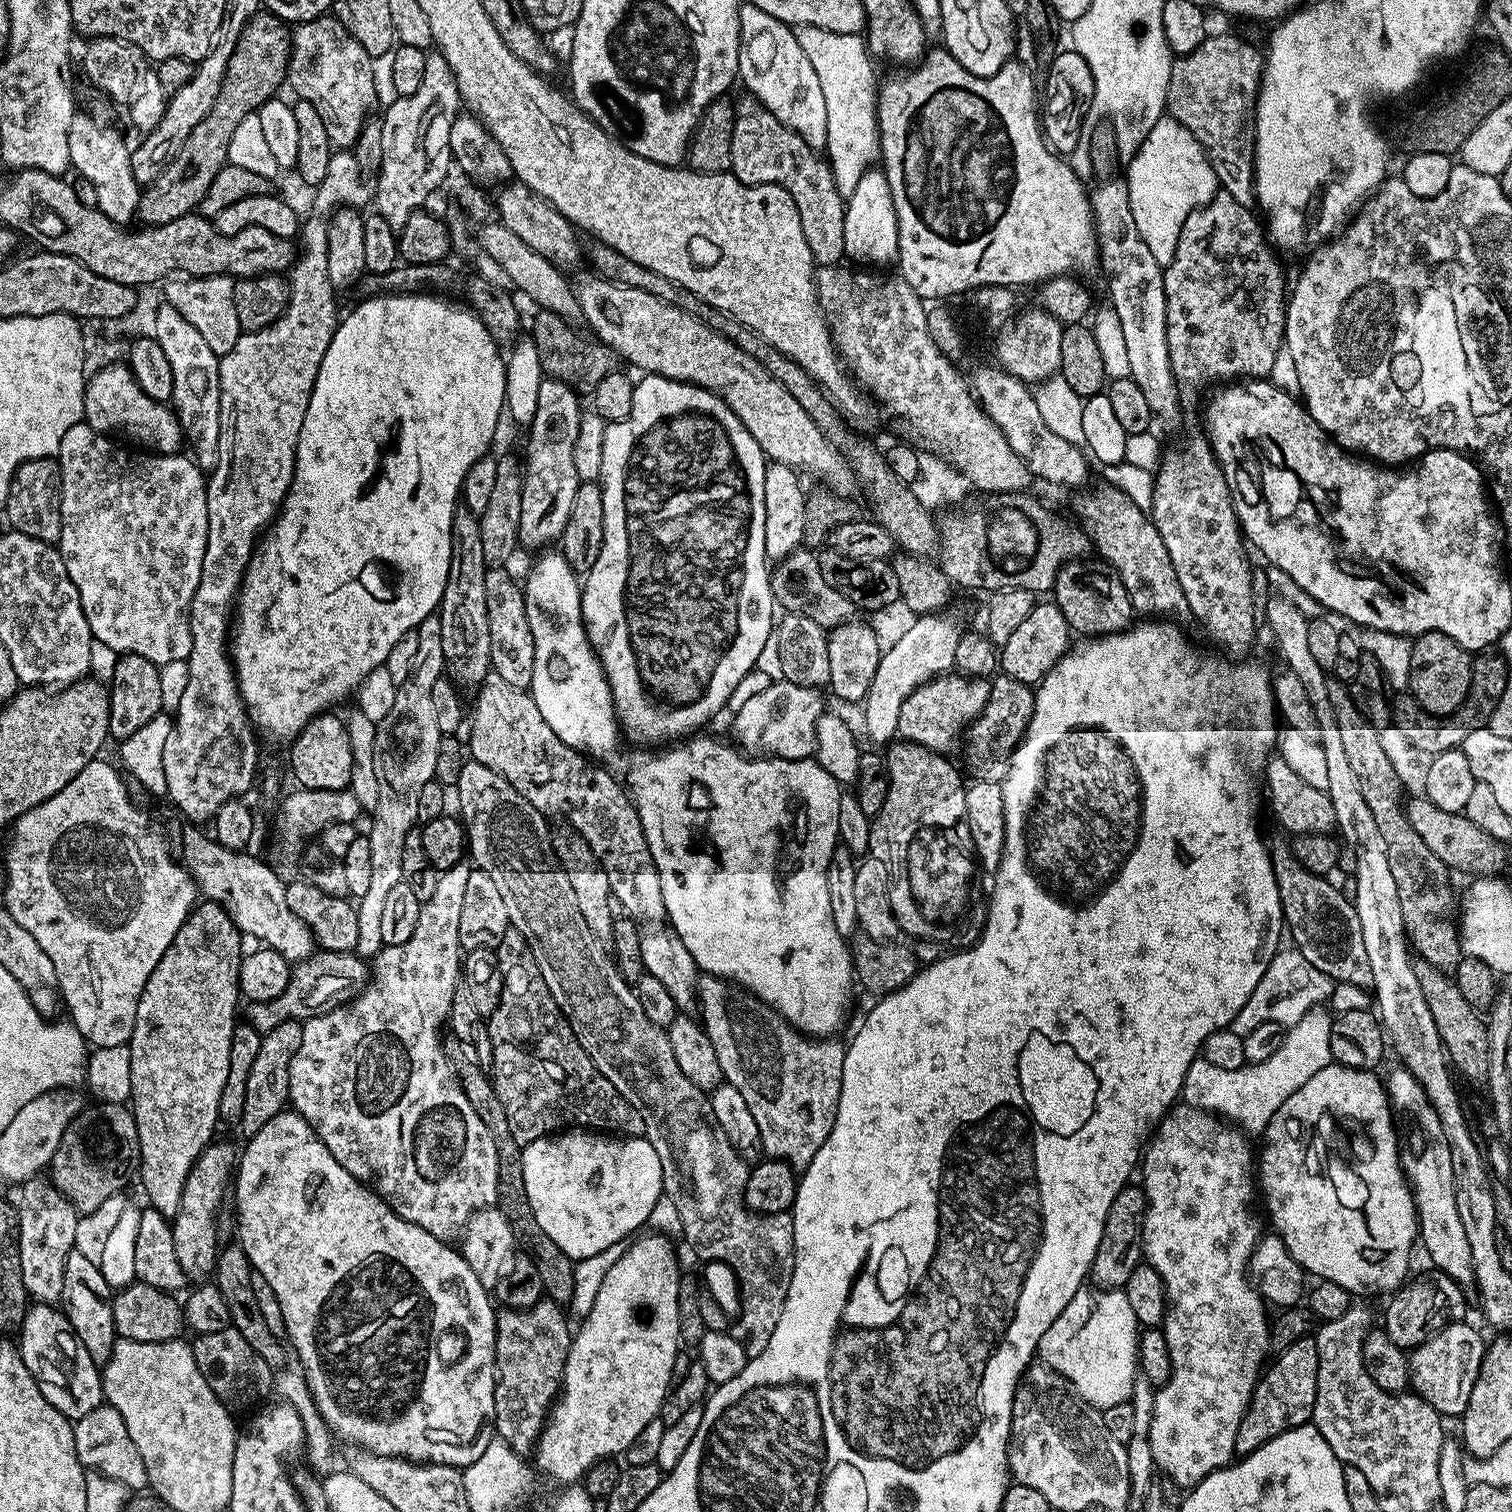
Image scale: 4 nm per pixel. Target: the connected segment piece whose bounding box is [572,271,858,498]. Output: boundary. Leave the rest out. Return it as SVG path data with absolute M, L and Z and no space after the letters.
M579 272L574 274L576 276L573 275L572 280L581 317L593 329L590 329L593 335L611 348L619 359L630 362L641 373L670 378L683 384L697 384L700 388L710 390L715 396L722 397L726 406L730 406L730 410L744 423L746 430L750 430L754 442L758 442L769 461L795 468L800 474L809 472L814 479L824 483L821 485L825 489L835 490L841 497L855 497L858 481L843 452L817 426L814 418L810 418L810 414L806 414L806 410L798 406L794 394L790 394L790 390L786 390L782 382L775 380L753 356L746 354L734 341L727 340L721 332L715 332L709 324L703 324L697 316L690 315L683 307L670 306L655 293L611 283L596 274L590 276Z

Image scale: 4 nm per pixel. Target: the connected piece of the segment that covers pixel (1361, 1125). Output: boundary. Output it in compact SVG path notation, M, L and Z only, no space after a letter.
M1335 1062L1326 1065L1302 1090L1294 1090L1282 1106L1270 1118L1270 1122L1262 1133L1264 1149L1258 1152L1258 1188L1264 1192L1264 1204L1268 1207L1268 1216L1272 1219L1275 1235L1280 1236L1286 1242L1286 1250L1304 1267L1309 1277L1316 1276L1320 1280L1338 1282L1355 1294L1357 1297L1364 1296L1367 1292L1385 1292L1391 1294L1409 1279L1410 1271L1408 1260L1411 1250L1418 1243L1418 1225L1416 1222L1416 1203L1412 1197L1412 1189L1408 1186L1408 1180L1404 1176L1404 1170L1400 1166L1400 1148L1398 1147L1398 1124L1394 1119L1392 1105L1388 1099L1388 1089L1385 1081L1376 1077L1375 1071L1366 1068L1347 1068Z

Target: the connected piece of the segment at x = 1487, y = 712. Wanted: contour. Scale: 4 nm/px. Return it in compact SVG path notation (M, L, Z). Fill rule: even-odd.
M1480 654L1472 662L1472 685L1468 697L1462 702L1458 711L1451 716L1432 716L1410 694L1396 694L1391 697L1392 724L1414 747L1425 752L1431 758L1451 748L1460 748L1474 734L1474 730L1489 727L1494 706L1502 698L1502 690L1506 690L1506 682L1510 679L1508 664L1500 656Z

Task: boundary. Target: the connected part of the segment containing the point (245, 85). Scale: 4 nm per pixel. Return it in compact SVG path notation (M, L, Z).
M269 12L256 13L248 21L227 64L226 78L223 79L214 106L206 118L194 126L170 166L162 170L154 184L147 185L141 191L136 207L141 225L157 228L166 222L174 222L174 218L191 216L199 209L202 198L206 198L206 190L210 190L210 182L218 178L218 170L228 163L235 127L247 114L259 111L266 101L277 95L276 90L283 87L287 79L290 52L291 33L283 21Z

